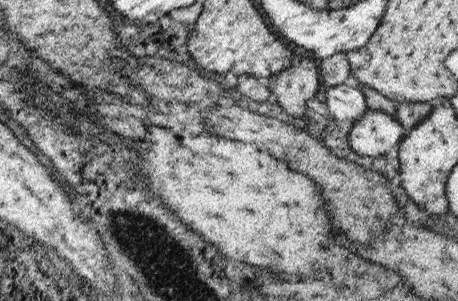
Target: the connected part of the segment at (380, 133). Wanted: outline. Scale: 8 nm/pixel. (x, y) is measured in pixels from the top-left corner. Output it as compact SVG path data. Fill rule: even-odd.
M364 110L347 133L347 142L358 155L378 157L394 147L404 135L397 119L380 110Z

